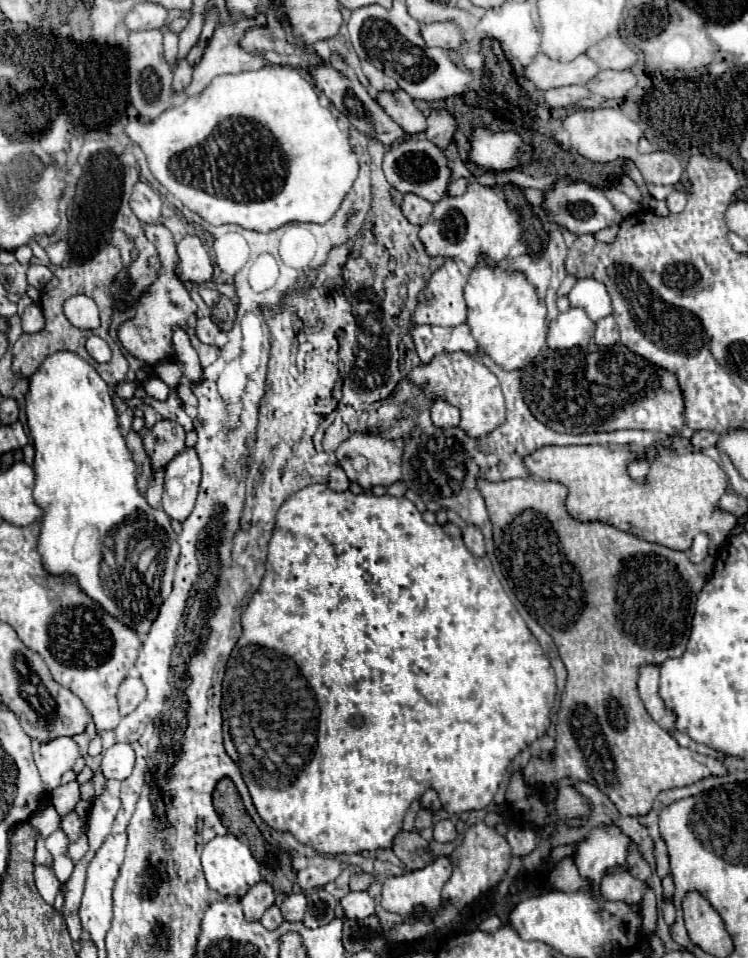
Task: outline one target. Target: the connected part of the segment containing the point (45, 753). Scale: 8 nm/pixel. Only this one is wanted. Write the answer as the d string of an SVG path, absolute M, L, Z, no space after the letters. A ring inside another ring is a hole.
M55 738L47 744L41 744L35 752L35 764L39 768L45 792L51 792L53 788L59 786L59 780L63 772L73 768L79 750L73 738Z

